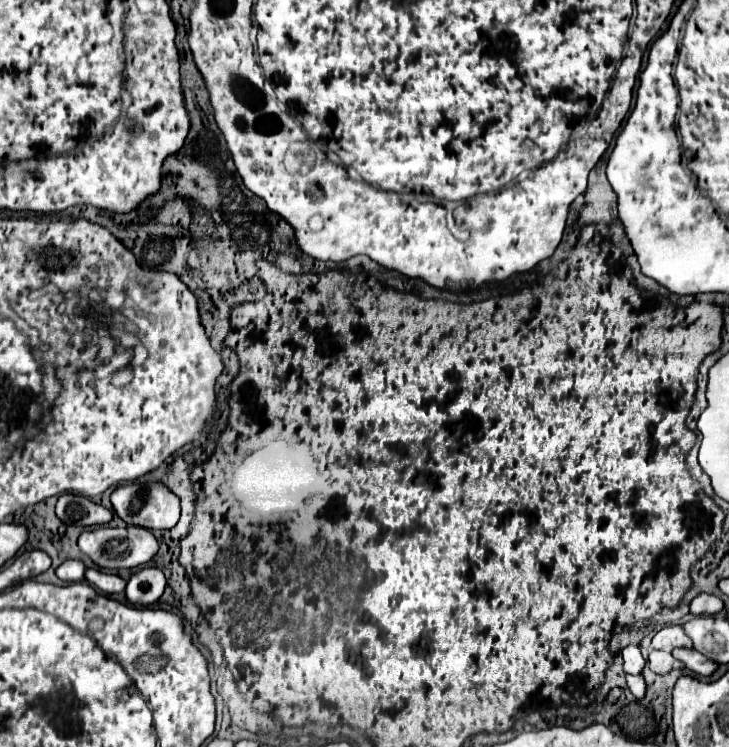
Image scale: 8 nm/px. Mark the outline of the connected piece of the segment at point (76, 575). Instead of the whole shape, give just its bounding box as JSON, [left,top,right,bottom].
[56,560,86,582]

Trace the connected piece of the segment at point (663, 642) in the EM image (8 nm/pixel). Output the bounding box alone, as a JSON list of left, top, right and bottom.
[652,624,692,652]

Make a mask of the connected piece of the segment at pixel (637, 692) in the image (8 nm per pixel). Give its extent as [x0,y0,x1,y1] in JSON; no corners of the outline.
[626,674,646,700]

